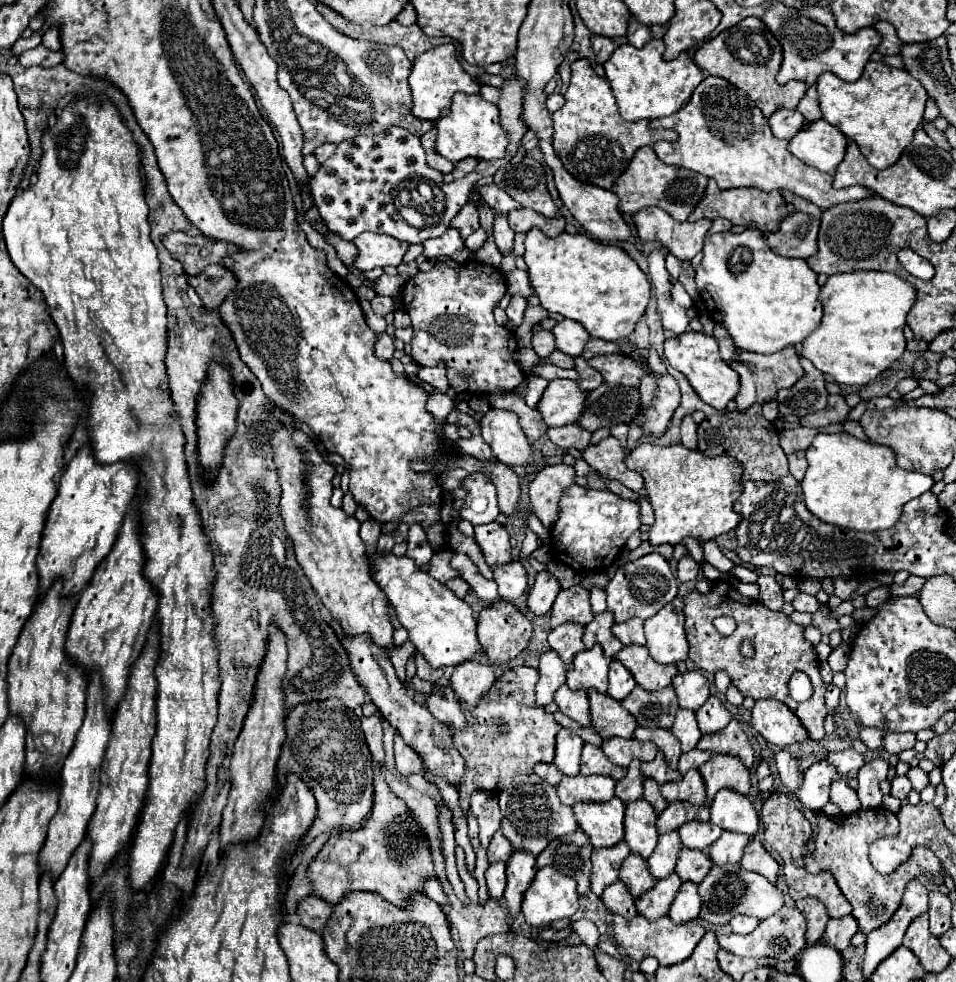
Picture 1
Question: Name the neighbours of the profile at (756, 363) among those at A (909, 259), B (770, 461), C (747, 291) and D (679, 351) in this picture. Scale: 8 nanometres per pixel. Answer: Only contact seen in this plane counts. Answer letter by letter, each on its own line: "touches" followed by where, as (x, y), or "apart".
A: apart
B: touches (748, 408)
C: touches (768, 353)
D: touches (739, 379)

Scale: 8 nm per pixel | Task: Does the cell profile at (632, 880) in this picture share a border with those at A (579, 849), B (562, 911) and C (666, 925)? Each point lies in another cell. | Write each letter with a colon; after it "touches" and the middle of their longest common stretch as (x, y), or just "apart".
A: apart
B: apart
C: apart

